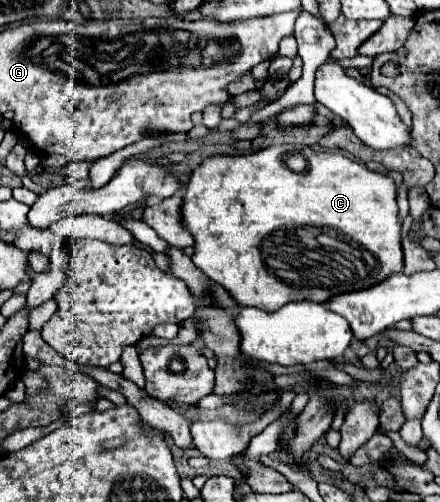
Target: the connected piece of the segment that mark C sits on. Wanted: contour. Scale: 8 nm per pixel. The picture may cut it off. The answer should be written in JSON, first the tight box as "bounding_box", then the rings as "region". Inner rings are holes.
{"bounding_box":[183,144,403,312],"region":[[[281,144],[281,146],[269,146],[265,150],[259,150],[255,154],[247,156],[211,156],[203,160],[199,168],[193,170],[187,188],[185,188],[185,198],[183,198],[183,224],[185,228],[193,234],[195,238],[195,254],[193,254],[193,264],[203,270],[215,284],[225,288],[225,292],[237,302],[237,306],[251,306],[259,308],[265,312],[277,312],[283,304],[293,302],[293,300],[313,300],[319,304],[329,302],[337,294],[345,292],[355,292],[355,290],[365,290],[375,284],[381,284],[387,280],[391,274],[403,270],[403,248],[401,248],[401,218],[399,218],[399,208],[397,208],[397,186],[393,178],[369,170],[365,164],[359,164],[343,154],[331,154],[331,152],[315,152],[309,146],[297,148],[295,144]],[[299,150],[305,160],[307,160],[307,170],[297,174],[287,168],[285,164],[285,154]]]}

